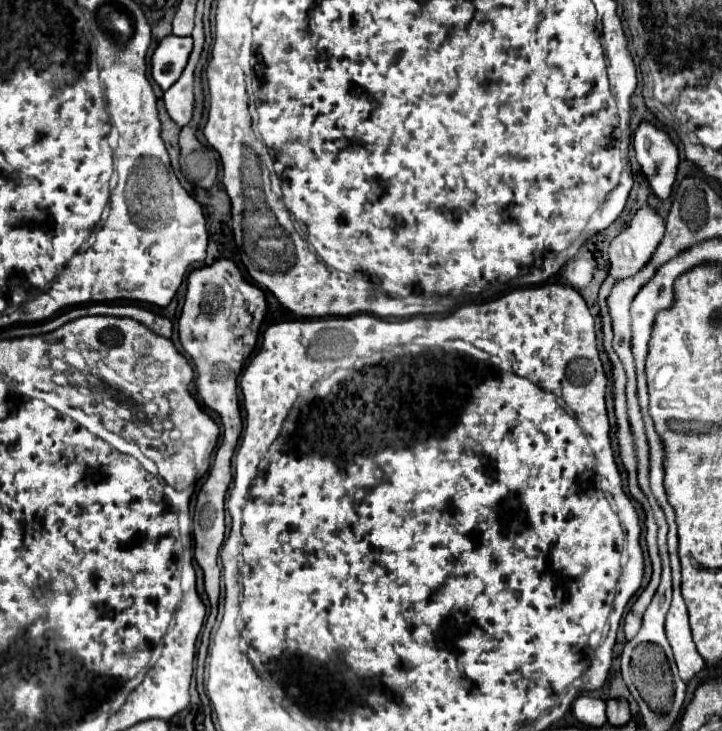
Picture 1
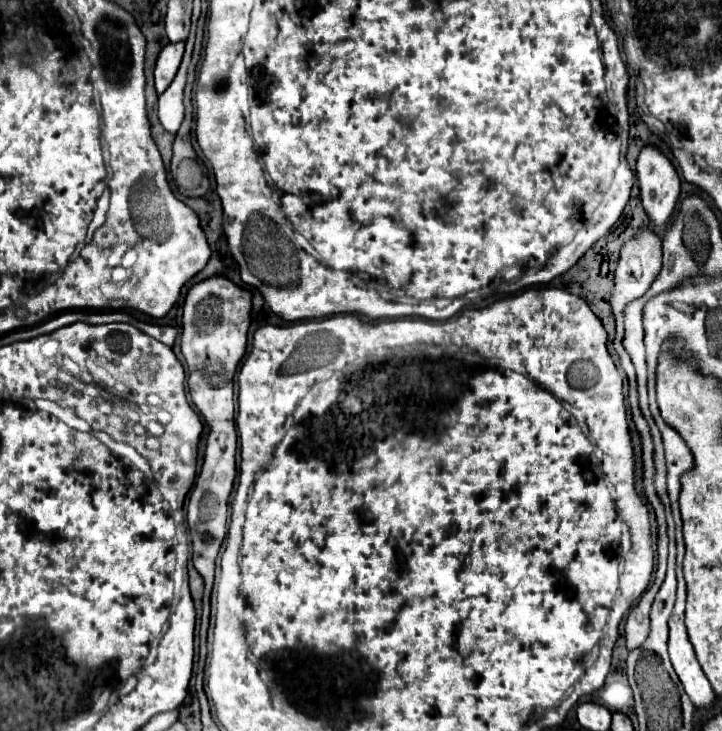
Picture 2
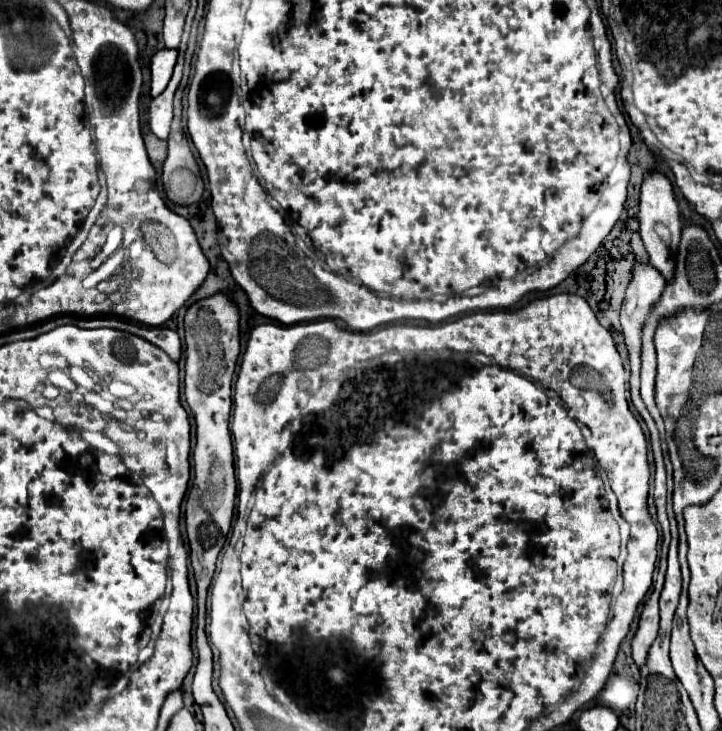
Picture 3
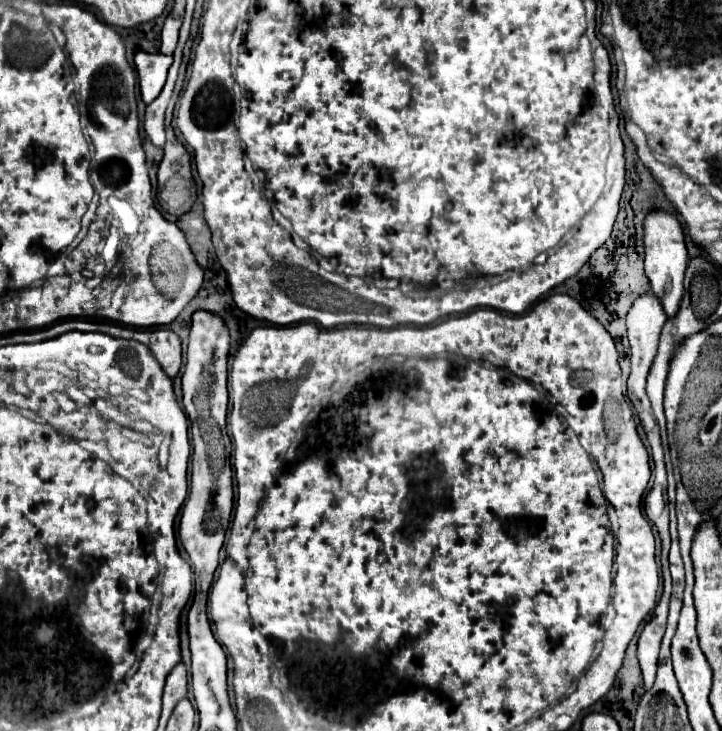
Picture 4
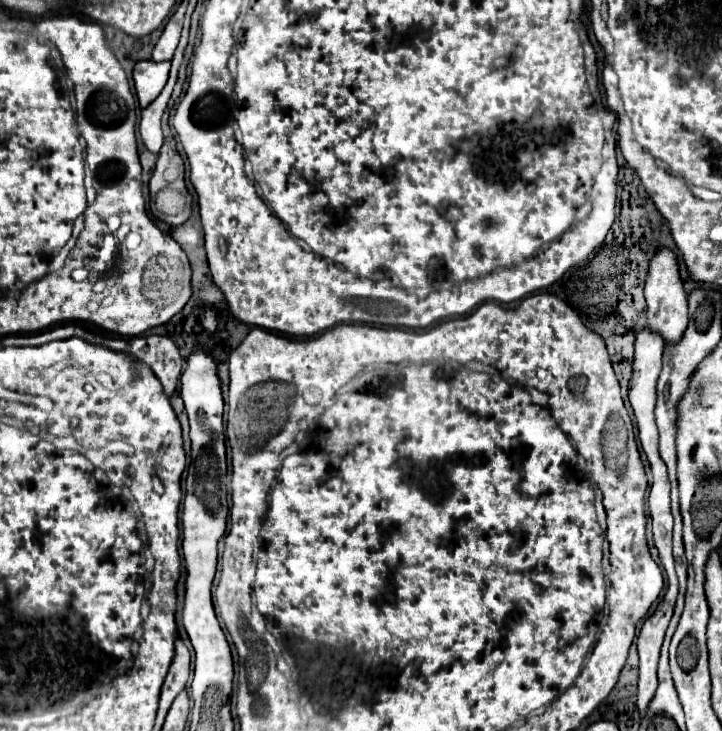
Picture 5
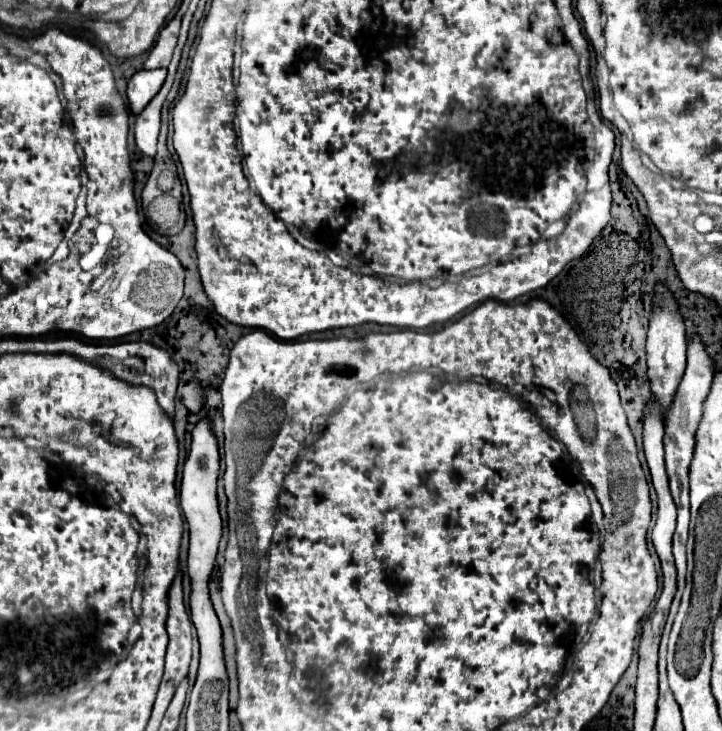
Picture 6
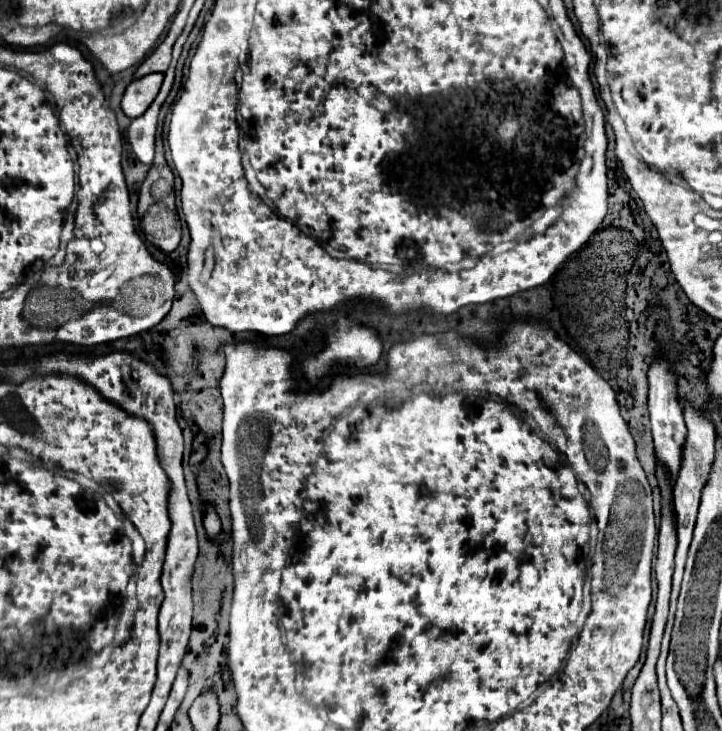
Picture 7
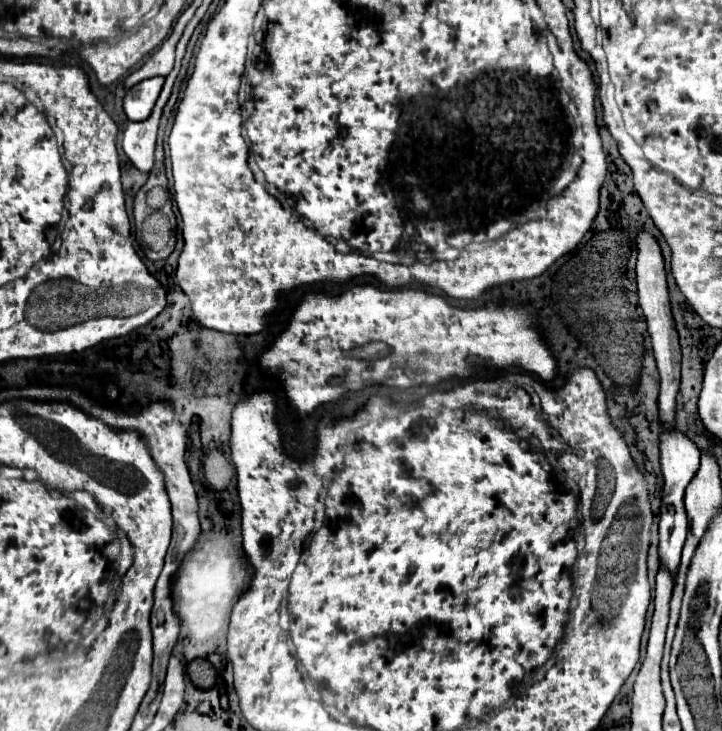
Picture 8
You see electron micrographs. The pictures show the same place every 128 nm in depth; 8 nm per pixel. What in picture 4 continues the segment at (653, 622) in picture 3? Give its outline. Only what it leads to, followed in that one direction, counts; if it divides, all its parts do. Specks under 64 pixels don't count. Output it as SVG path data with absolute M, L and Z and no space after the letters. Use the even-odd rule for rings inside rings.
M662 554L662 568L666 574L666 588L660 602L654 608L654 618L646 622L644 630L638 638L638 660L644 676L644 690L652 688L656 678L656 662L662 636L666 632L666 618L668 618L668 602L670 602L670 576L668 576L668 554Z

